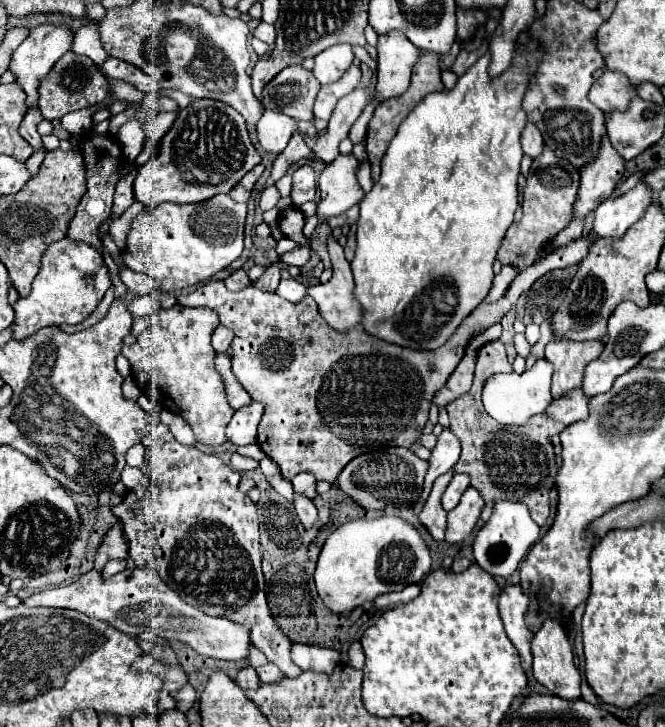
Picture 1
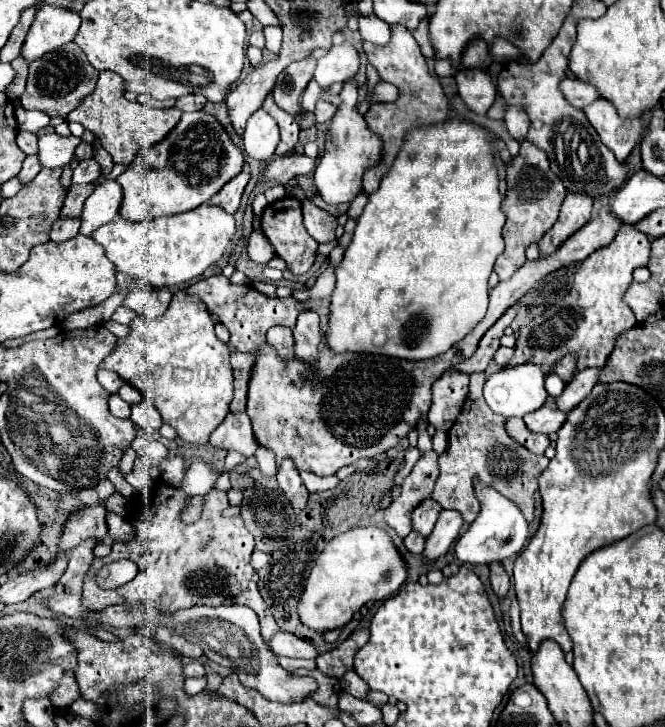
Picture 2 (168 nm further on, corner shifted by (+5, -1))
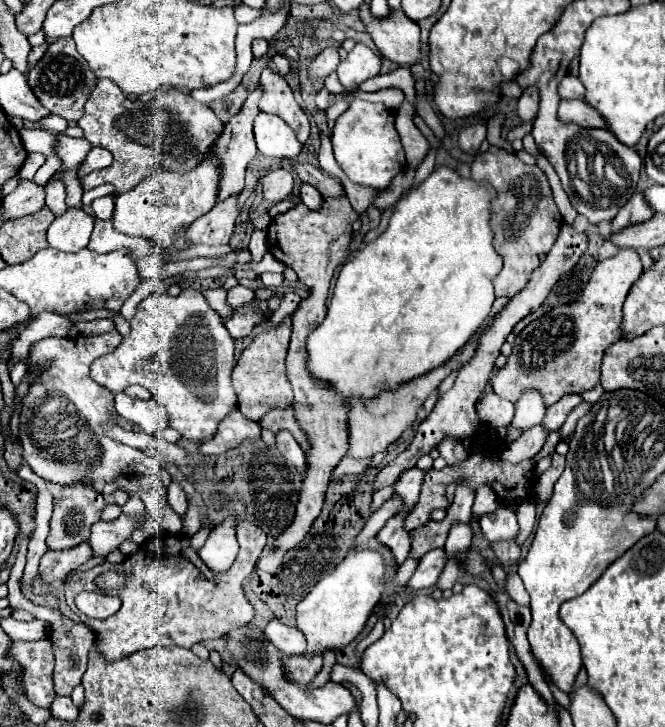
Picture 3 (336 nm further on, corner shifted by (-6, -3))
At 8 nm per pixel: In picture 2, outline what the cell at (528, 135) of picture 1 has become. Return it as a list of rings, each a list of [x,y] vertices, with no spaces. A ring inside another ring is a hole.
[[[509,106],[507,108],[507,112],[505,112],[505,124],[507,124],[509,134],[517,142],[523,142],[527,130],[529,130],[529,118],[527,118],[527,114],[519,106]]]

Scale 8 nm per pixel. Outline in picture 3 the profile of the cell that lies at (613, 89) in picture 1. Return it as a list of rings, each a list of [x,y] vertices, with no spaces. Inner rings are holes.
[[[564,76],[558,84],[558,94],[562,98],[584,98],[584,86],[576,76]]]

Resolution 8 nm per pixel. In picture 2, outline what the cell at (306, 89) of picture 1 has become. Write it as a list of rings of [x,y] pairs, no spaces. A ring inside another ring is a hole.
[[[305,58],[301,62],[293,62],[289,64],[277,78],[275,86],[273,86],[273,100],[279,108],[287,110],[291,116],[299,116],[301,114],[301,106],[299,106],[299,98],[305,90],[305,86],[311,82],[313,78],[313,70],[315,70],[315,60],[313,58]]]

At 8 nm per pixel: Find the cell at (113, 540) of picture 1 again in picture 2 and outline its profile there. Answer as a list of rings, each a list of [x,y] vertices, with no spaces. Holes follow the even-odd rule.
[[[91,506],[85,510],[79,510],[71,516],[71,520],[65,524],[65,530],[61,534],[59,550],[69,552],[75,546],[79,546],[85,540],[107,540],[107,522],[105,522],[105,506]]]

